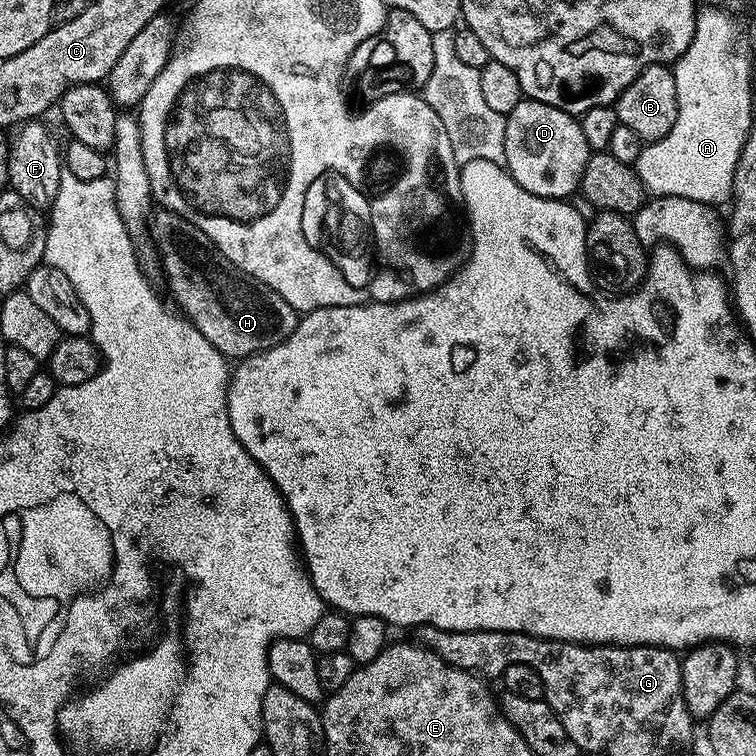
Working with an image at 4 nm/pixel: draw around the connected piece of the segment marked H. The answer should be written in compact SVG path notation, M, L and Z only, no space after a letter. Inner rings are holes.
M156 210L150 216L150 232L151 228L164 280L176 299L175 307L200 331L202 338L214 346L214 350L239 362L290 338L298 319L290 302L227 263L224 255L202 230L198 230L198 226L194 226L194 222L186 222L186 218L176 212Z

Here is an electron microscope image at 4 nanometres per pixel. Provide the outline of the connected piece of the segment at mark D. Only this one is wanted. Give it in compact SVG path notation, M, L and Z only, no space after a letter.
M523 98L506 116L504 164L514 182L530 194L538 194L547 200L568 200L571 192L575 193L580 187L589 155L580 121L571 112Z

